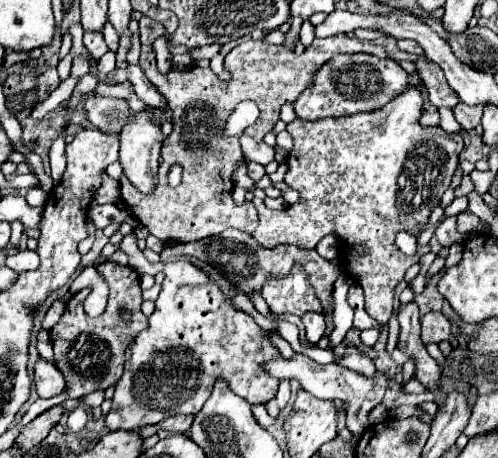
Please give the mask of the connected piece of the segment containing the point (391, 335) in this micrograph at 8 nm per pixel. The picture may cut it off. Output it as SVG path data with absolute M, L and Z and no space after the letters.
M392 316L388 322L389 333L388 333L388 343L386 350L388 353L392 353L397 347L398 336L399 336L399 322L396 316Z

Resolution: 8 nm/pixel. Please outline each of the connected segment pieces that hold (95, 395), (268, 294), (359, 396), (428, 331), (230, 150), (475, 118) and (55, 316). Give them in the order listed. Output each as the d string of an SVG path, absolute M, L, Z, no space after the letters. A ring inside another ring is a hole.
M96 390L96 392L92 392L92 394L82 396L82 402L84 402L86 410L92 410L92 408L100 406L100 404L102 404L102 400L104 400L104 392L102 392L102 390Z
M294 270L284 278L268 278L262 286L262 296L274 314L302 316L306 312L323 312L304 270Z
M296 354L294 360L286 360L286 358L276 358L272 362L266 364L266 370L276 376L278 380L298 380L302 384L302 388L306 392L310 392L312 396L316 398L340 398L340 400L348 400L350 402L350 426L348 430L354 432L354 434L362 434L366 430L366 426L370 424L368 422L368 414L372 408L376 408L382 398L384 398L384 392L388 388L388 382L390 378L384 374L384 372L376 372L376 376L368 378L360 372L354 372L354 370L348 370L340 364L316 364L312 362L310 358L302 356L302 354Z
M428 312L422 320L422 342L438 342L438 340L448 340L454 342L454 334L450 330L450 322L442 312Z
M140 18L140 68L146 78L156 86L156 90L168 100L172 108L174 130L166 144L162 146L162 164L158 170L158 186L150 196L140 194L126 178L120 178L120 196L126 204L126 210L138 218L142 226L150 230L152 236L162 242L196 242L202 238L218 236L228 228L236 228L252 234L258 222L256 208L252 204L236 204L232 200L232 172L238 162L244 160L240 142L236 136L222 138L222 126L230 112L242 100L252 100L260 108L260 118L246 128L246 134L262 140L266 132L274 128L280 119L280 106L286 102L294 102L304 88L312 84L314 72L334 58L336 54L372 54L376 58L390 58L390 54L372 42L358 40L348 34L336 34L330 38L314 40L306 46L304 54L292 54L288 46L274 46L264 40L246 40L236 46L228 54L228 70L232 72L230 82L220 82L210 68L190 66L188 70L170 70L166 78L156 68L156 54L152 42L165 34L165 28L160 22L152 22L150 18ZM174 164L182 166L182 182L176 188L168 186L168 172Z
M462 102L458 106L454 106L454 116L466 132L470 132L472 128L476 128L480 124L480 114L482 114L480 106L464 106Z
M54 302L52 308L48 310L44 322L42 322L42 328L44 328L44 330L52 330L52 326L60 320L62 314L64 314L64 302Z

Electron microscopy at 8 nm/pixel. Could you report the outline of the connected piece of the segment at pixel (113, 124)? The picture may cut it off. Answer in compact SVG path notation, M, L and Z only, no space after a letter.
M86 96L84 112L86 120L104 134L118 134L132 120L132 110L124 98Z

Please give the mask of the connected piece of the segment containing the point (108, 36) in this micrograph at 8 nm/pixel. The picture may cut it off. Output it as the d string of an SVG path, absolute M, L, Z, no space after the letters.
M106 24L106 28L104 28L104 40L106 40L106 44L108 44L108 48L110 48L112 52L118 50L120 38L118 38L118 32L112 28L112 24Z

